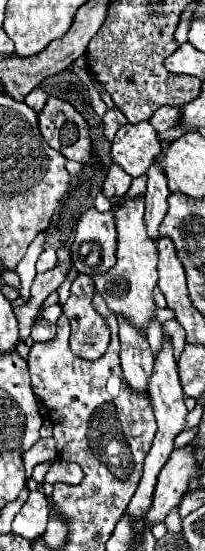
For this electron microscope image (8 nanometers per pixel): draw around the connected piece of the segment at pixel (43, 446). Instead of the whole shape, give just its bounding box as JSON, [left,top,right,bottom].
[24,439,58,479]

